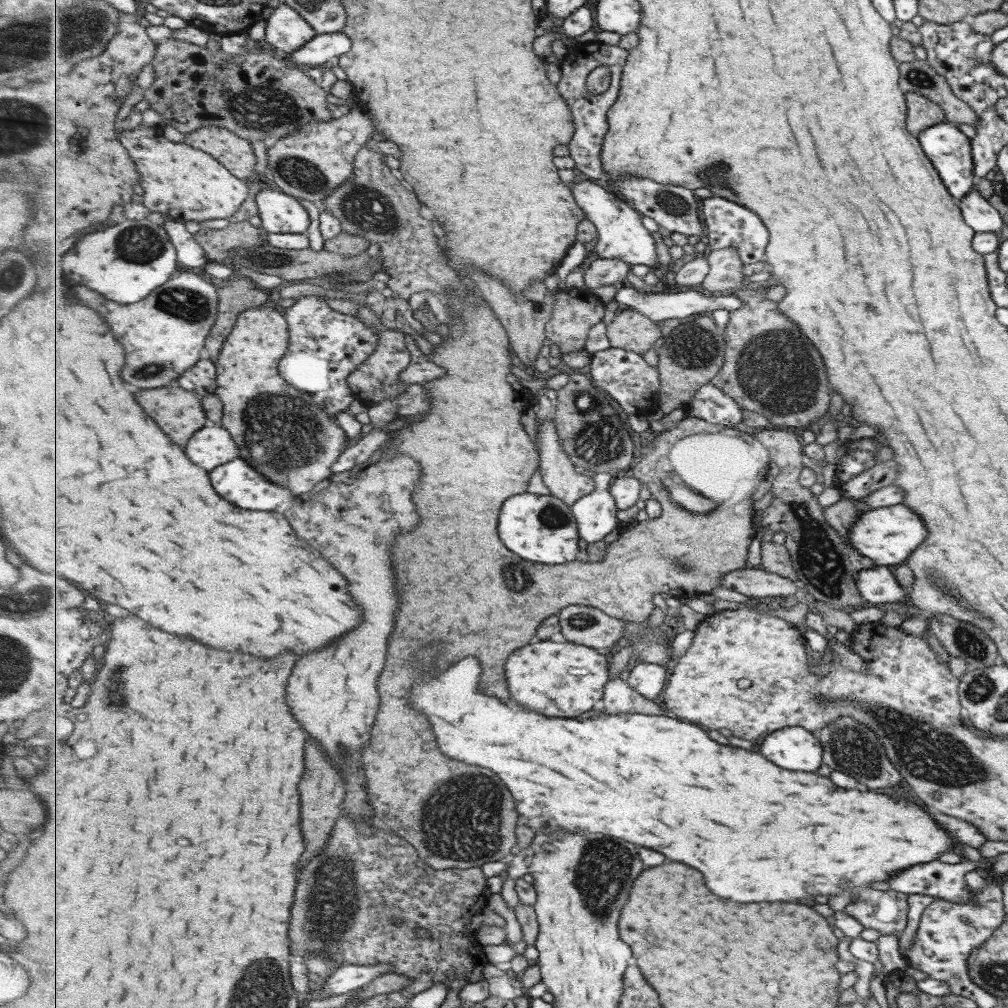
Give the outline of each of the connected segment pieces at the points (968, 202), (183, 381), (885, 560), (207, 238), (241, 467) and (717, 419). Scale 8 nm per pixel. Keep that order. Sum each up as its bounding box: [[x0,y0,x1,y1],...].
[[956,190,1003,236],[177,356,217,398],[844,503,927,566],[195,221,265,263],[211,458,298,510],[684,383,745,428]]

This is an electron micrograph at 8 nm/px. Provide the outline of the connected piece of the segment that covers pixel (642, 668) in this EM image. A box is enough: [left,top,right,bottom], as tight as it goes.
[629,663,667,701]

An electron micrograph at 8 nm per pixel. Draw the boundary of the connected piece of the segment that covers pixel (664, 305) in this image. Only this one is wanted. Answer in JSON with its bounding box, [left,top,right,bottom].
[613,284,743,322]

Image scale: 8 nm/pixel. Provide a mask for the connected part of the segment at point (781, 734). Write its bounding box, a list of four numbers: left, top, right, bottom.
[761,727,823,772]

